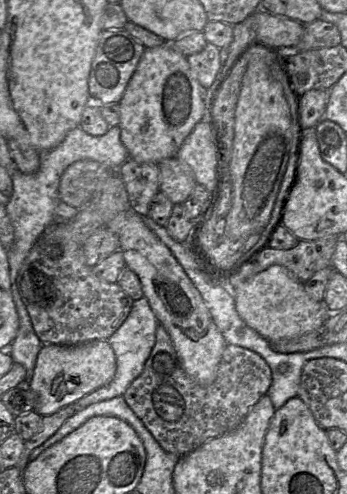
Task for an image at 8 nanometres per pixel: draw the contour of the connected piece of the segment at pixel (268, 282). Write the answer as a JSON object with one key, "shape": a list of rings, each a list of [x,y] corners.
{"shape":[[[276,264],[239,284],[233,297],[241,319],[269,342],[316,330],[330,313],[324,300],[312,300],[305,292],[304,283],[296,280],[286,267]]]}

